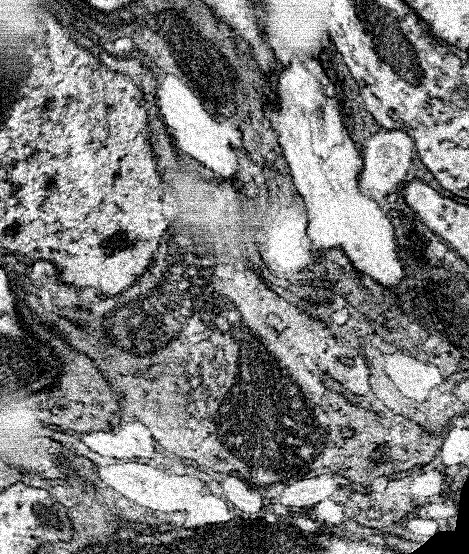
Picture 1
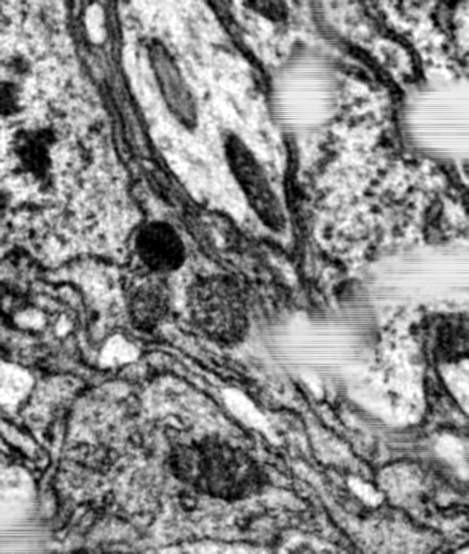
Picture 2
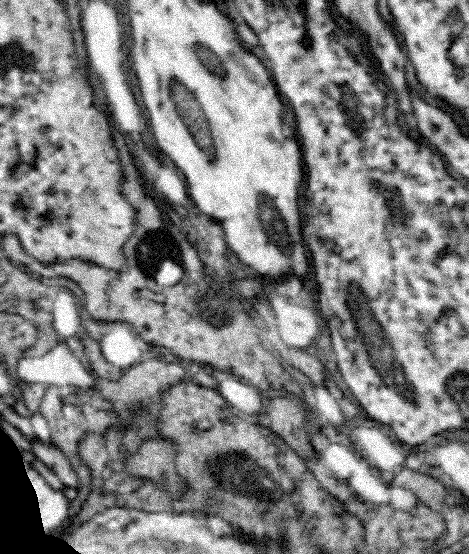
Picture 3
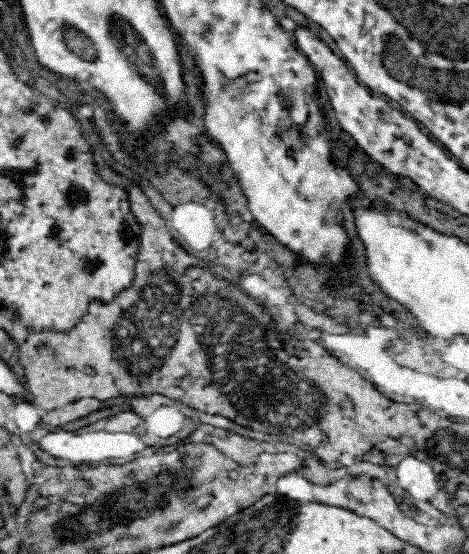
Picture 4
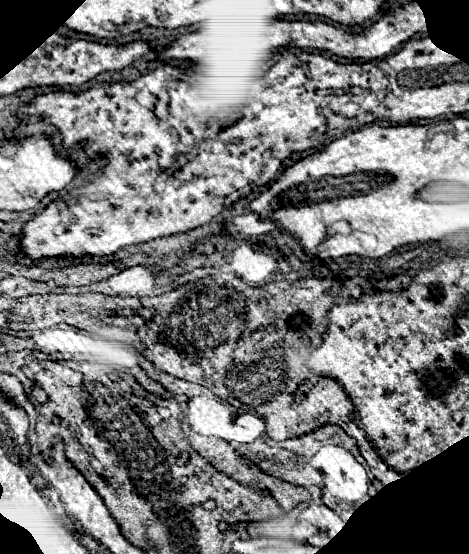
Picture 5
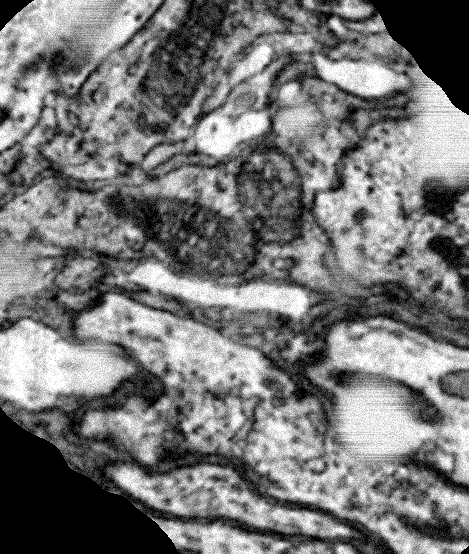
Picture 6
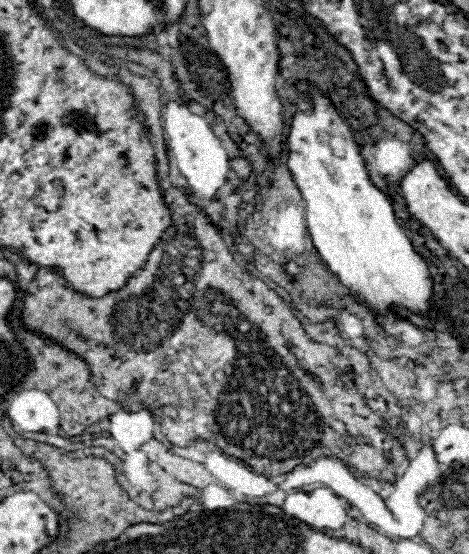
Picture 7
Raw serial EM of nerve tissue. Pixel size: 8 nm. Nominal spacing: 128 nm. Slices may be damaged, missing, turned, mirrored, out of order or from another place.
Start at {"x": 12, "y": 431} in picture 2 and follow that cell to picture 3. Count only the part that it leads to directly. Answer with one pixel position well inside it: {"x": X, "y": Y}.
{"x": 54, "y": 459}

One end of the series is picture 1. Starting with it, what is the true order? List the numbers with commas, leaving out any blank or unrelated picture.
1, 7, 4, 6, 5, 2, 3

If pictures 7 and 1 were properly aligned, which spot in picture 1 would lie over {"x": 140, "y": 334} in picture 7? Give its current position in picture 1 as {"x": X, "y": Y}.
{"x": 144, "y": 339}

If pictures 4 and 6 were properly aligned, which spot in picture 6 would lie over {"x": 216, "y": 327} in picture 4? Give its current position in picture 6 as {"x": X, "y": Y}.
{"x": 214, "y": 243}

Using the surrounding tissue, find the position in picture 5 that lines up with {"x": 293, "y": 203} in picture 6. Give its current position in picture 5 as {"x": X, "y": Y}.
{"x": 280, "y": 358}

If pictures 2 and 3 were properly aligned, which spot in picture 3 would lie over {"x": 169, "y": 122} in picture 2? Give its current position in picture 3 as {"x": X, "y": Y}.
{"x": 170, "y": 121}

